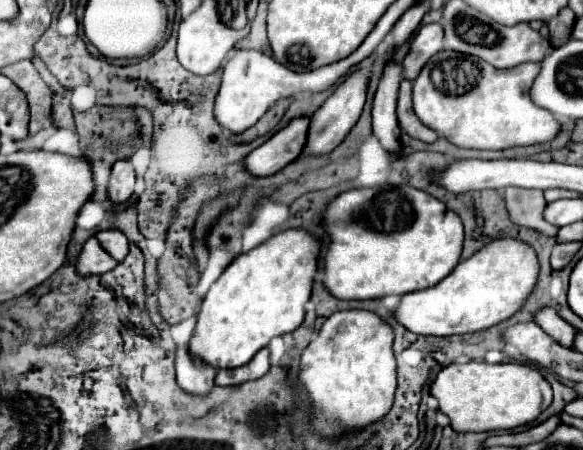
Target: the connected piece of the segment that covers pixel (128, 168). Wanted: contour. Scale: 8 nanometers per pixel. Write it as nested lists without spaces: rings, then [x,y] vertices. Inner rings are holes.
[[[120,160],[114,164],[108,184],[108,198],[112,204],[124,204],[134,194],[134,182],[136,172],[130,164],[130,160]]]

